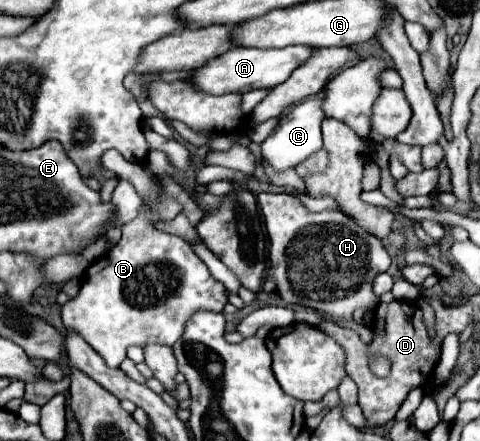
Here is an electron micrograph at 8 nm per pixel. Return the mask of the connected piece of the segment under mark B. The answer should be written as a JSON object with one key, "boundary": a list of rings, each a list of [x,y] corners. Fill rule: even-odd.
{"boundary":[[[145,204],[135,220],[121,227],[122,236],[119,244],[89,266],[87,278],[77,298],[69,300],[61,308],[65,328],[79,332],[91,344],[91,348],[105,360],[109,368],[121,366],[121,362],[127,358],[129,346],[145,346],[151,342],[173,346],[173,342],[179,340],[179,334],[183,334],[187,318],[195,310],[223,310],[223,306],[227,304],[225,286],[209,274],[205,262],[193,252],[191,244],[185,242],[181,236],[155,230],[149,223],[147,212],[149,206]],[[156,288],[159,288],[159,298],[155,294],[155,298],[151,298],[149,302],[133,302],[133,298],[141,294],[154,294]]]}

